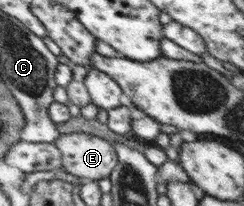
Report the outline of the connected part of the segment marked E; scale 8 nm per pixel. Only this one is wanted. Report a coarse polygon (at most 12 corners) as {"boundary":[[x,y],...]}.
{"boundary":[[86,134],[54,142],[62,170],[84,181],[109,178],[113,143]]}

